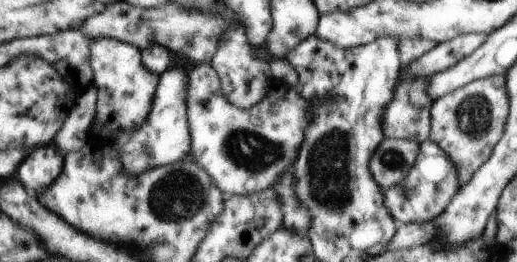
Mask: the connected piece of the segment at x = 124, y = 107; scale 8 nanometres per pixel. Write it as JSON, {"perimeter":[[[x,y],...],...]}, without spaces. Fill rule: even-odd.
{"perimeter":[[[113,37],[93,40],[92,64],[95,70],[95,85],[99,90],[94,139],[110,143],[111,134],[119,134],[125,130],[135,132],[149,120],[149,116],[153,114],[162,76],[153,74],[149,67],[145,66],[141,48]]]}

